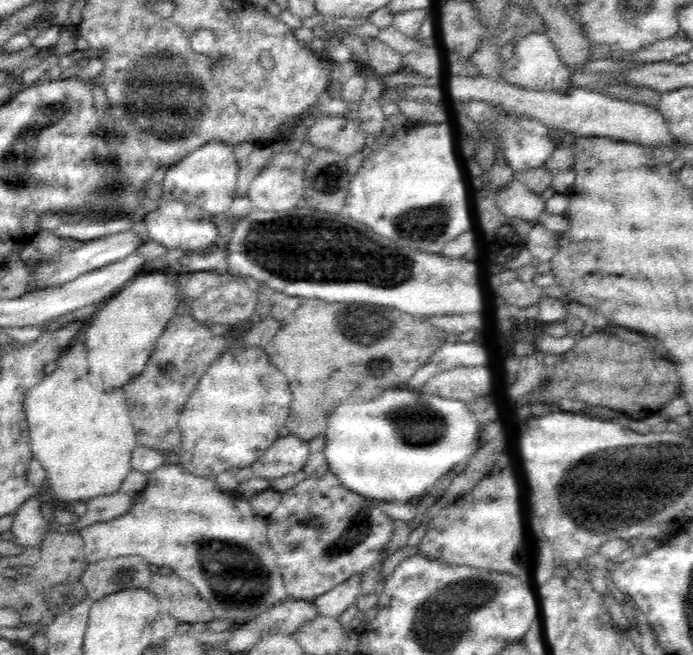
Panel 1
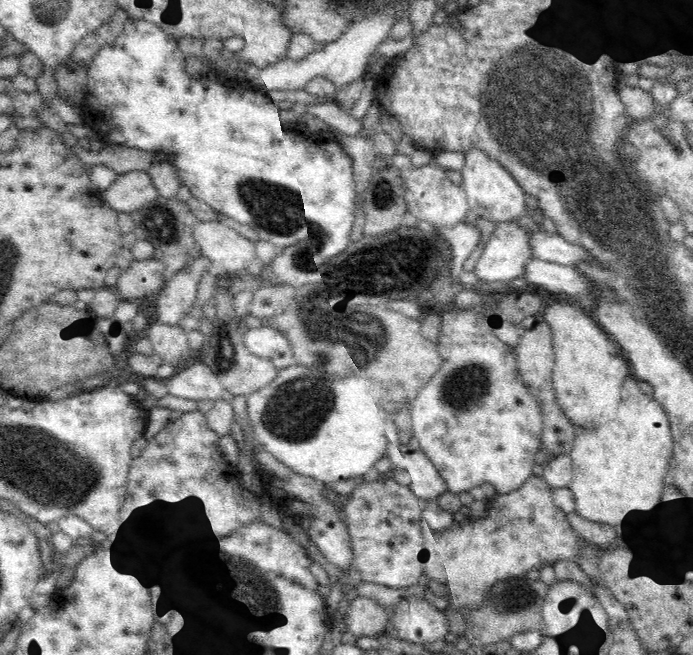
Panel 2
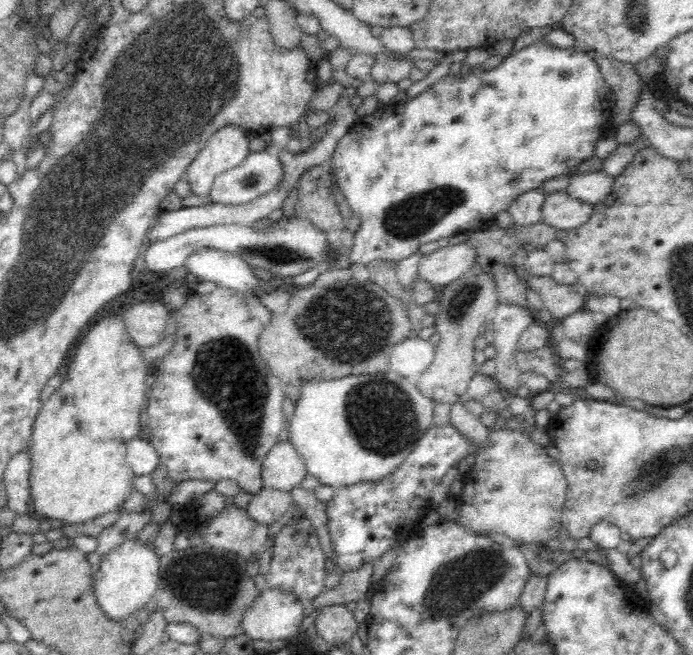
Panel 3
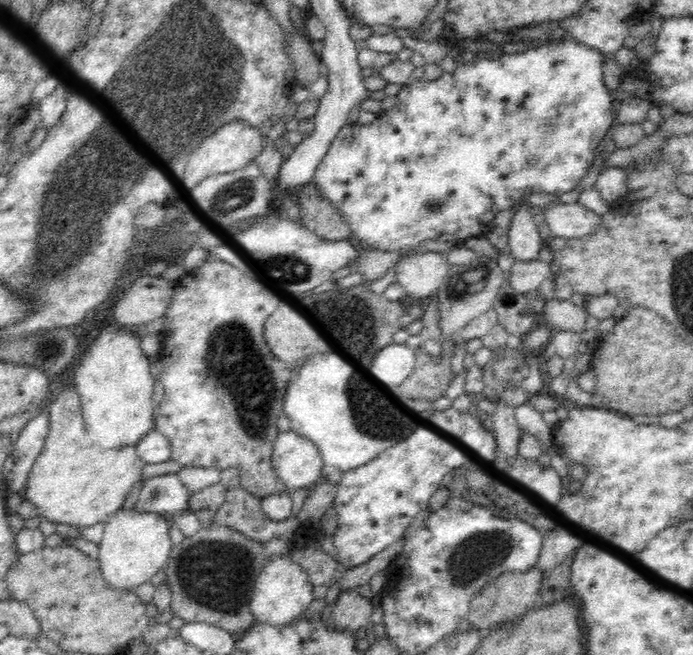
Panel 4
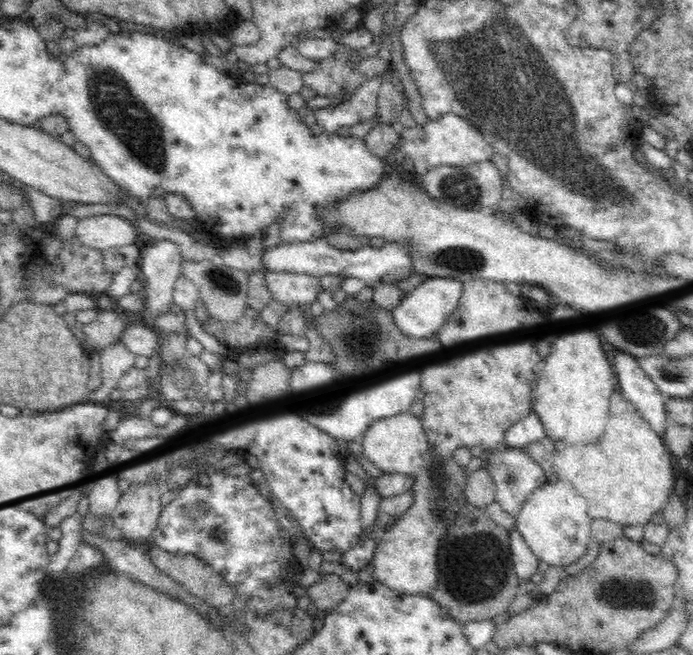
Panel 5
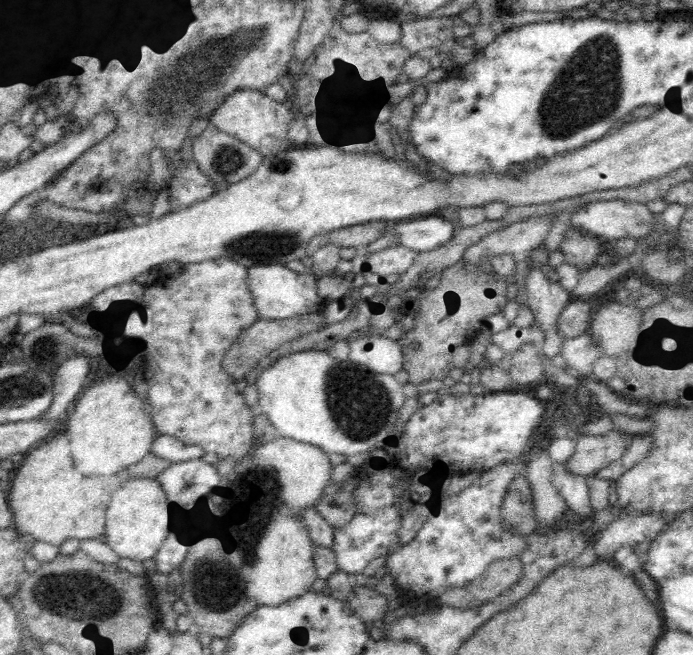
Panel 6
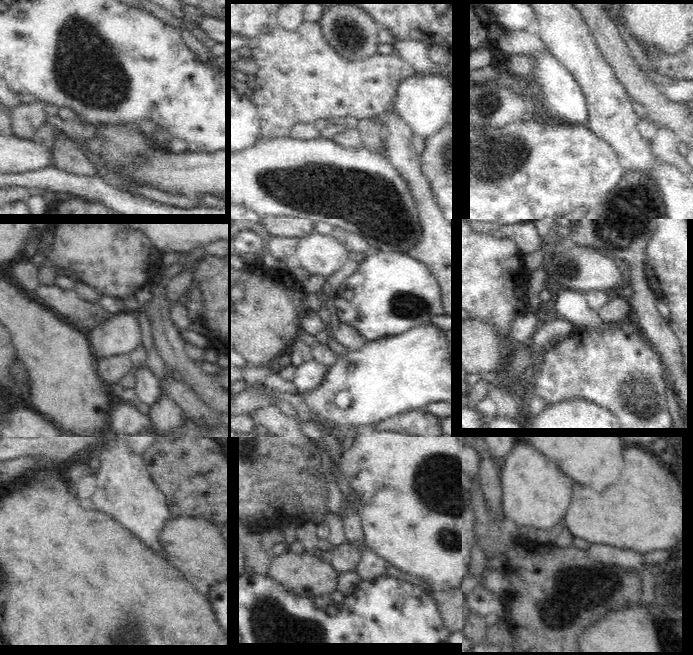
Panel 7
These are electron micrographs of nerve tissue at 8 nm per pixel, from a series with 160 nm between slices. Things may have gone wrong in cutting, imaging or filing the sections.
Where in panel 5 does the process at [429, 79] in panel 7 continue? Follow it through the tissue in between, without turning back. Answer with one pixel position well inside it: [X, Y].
[451, 142]

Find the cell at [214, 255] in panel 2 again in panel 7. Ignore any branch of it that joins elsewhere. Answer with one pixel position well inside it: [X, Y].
[320, 255]

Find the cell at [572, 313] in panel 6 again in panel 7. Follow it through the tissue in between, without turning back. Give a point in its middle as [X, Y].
[67, 304]

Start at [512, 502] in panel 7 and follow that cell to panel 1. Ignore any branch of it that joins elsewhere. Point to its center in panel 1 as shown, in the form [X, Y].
[119, 627]

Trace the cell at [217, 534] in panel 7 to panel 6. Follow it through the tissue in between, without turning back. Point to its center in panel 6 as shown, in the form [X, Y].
[500, 576]

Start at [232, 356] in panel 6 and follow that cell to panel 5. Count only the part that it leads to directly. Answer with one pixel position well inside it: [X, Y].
[366, 346]

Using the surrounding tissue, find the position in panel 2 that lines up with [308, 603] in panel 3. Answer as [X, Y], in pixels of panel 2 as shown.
[379, 589]

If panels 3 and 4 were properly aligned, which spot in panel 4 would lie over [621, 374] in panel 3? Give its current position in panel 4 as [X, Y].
[611, 386]

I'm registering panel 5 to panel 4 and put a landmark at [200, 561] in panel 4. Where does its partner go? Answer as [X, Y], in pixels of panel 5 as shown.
[492, 553]

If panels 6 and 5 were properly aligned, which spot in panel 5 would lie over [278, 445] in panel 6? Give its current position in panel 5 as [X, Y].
[406, 420]

